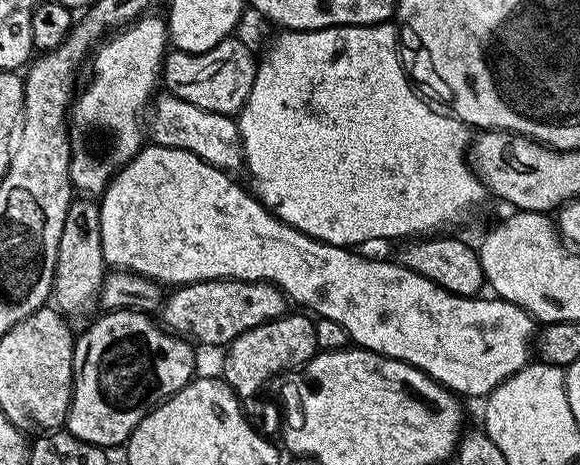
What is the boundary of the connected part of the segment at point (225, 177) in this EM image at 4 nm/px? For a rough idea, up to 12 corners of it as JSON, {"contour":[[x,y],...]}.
{"contour":[[143,146],[103,257],[159,285],[273,283],[459,397],[536,320],[277,219],[196,153]]}

